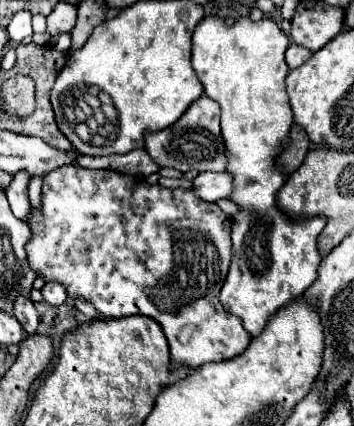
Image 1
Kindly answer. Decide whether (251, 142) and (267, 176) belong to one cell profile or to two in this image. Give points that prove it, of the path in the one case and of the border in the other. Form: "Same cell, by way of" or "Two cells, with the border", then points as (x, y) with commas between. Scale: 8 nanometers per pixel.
Same cell, by way of (252, 168)

